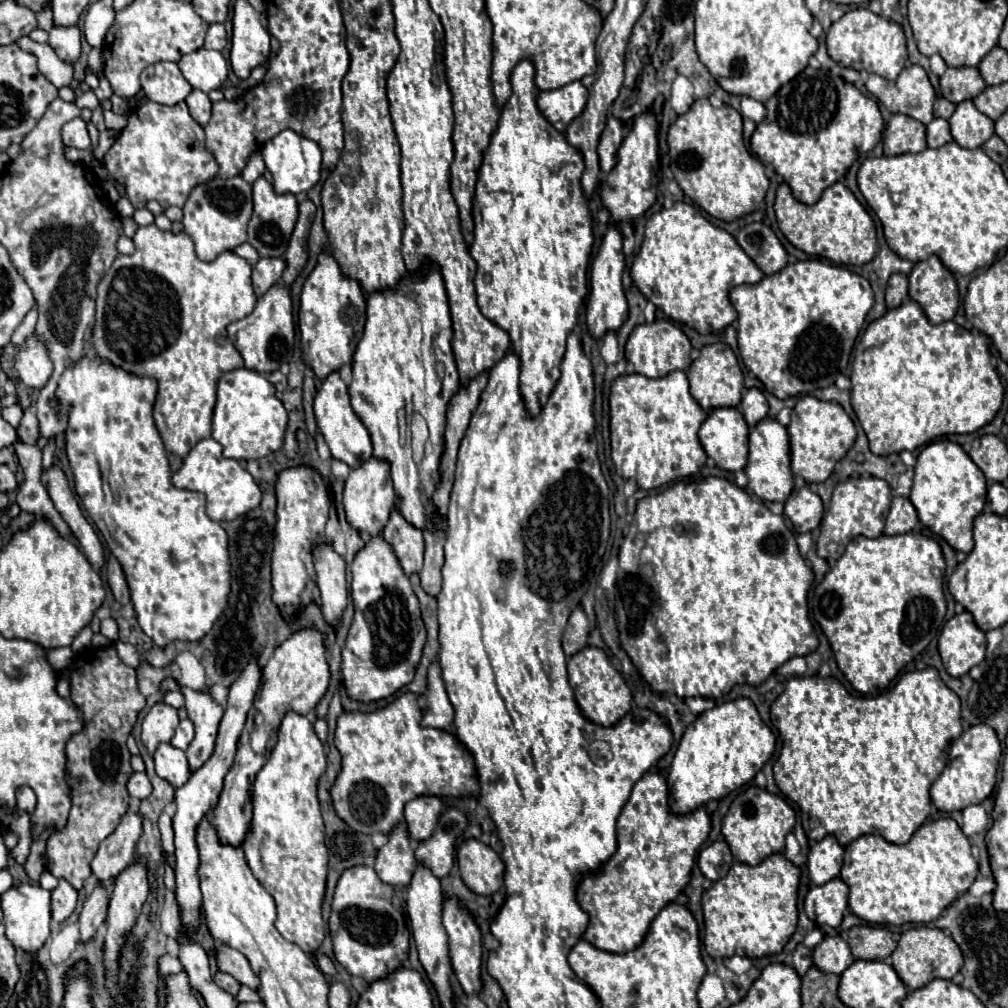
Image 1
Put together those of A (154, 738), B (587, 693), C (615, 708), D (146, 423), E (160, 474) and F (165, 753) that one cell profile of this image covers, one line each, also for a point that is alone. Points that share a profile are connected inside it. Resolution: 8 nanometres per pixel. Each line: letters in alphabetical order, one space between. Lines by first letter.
A
B C
D E
F

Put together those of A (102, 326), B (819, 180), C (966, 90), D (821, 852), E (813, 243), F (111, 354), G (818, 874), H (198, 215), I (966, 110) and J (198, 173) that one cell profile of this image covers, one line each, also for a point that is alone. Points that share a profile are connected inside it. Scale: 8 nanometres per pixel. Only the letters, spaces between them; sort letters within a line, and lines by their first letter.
A F
B
C
D G
E
H
I
J

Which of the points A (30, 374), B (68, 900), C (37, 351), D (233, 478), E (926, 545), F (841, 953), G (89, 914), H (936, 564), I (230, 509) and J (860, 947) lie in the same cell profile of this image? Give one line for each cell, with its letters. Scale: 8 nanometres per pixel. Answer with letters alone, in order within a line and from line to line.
A C
B
D I
E H
F
G
J

